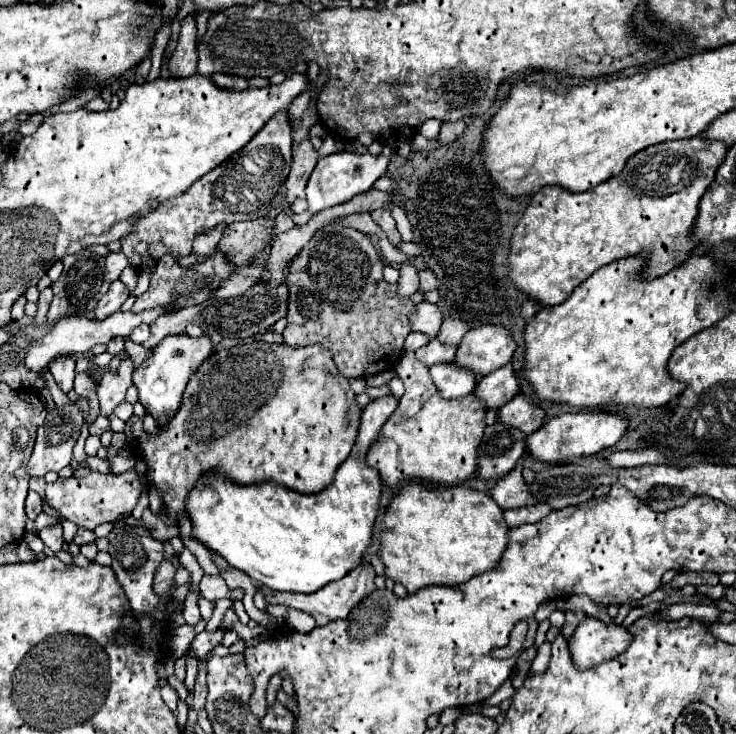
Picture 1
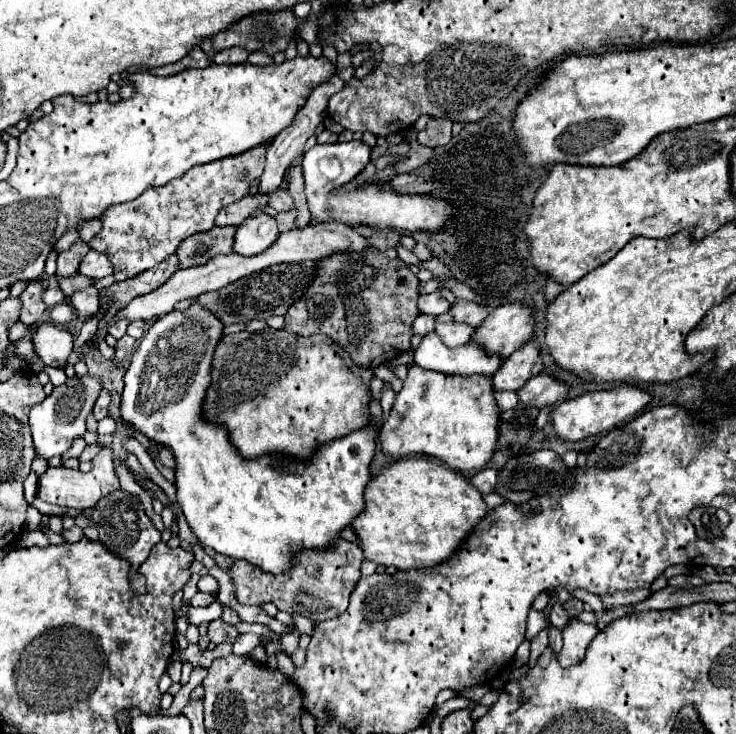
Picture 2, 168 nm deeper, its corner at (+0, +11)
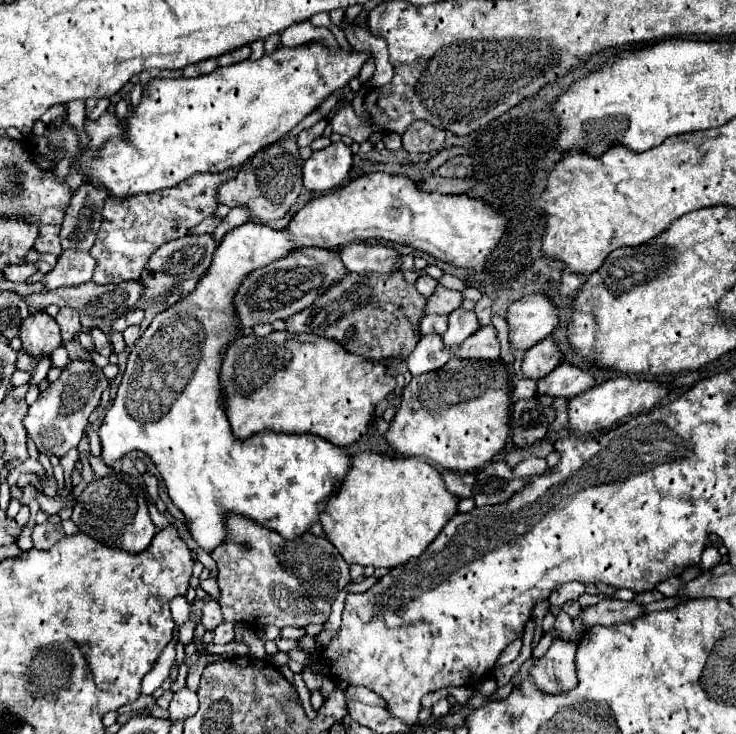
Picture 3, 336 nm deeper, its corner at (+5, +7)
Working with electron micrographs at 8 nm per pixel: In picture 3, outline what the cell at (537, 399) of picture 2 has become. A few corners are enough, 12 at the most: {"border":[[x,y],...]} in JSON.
{"border":[[562,362],[538,380],[538,394],[574,398],[594,376]]}

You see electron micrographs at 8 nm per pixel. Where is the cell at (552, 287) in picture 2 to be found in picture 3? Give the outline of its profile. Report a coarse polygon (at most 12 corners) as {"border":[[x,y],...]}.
{"border":[[565,272],[558,288],[561,294],[576,294],[585,275]]}

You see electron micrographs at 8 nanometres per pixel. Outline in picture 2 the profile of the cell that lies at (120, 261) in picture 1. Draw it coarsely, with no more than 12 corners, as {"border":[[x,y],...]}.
{"border":[[89,250],[81,274],[105,278],[113,264],[105,252]]}

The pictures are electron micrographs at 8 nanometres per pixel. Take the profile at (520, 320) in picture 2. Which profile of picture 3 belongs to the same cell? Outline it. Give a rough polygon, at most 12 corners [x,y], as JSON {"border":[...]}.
{"border":[[548,296],[510,304],[512,346],[528,350],[552,334],[558,312]]}

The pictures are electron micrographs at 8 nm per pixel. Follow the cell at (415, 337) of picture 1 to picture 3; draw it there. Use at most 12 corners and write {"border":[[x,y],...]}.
{"border":[[430,314],[422,320],[422,334],[444,334],[448,316]]}

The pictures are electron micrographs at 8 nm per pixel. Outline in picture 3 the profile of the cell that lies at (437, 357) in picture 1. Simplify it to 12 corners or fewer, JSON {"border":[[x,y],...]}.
{"border":[[454,310],[444,344],[454,346],[480,328],[476,314]]}

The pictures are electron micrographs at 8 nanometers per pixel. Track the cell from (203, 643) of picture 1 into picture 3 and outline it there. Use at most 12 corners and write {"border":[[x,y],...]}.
{"border":[[222,622],[214,630],[214,644],[234,640],[234,624]]}

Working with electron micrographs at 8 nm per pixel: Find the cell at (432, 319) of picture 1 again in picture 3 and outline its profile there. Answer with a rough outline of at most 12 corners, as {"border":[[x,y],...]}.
{"border":[[436,286],[426,314],[450,314],[462,306],[460,292]]}

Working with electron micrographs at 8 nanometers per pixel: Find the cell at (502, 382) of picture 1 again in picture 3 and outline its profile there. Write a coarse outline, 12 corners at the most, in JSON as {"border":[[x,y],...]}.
{"border":[[552,336],[534,344],[522,362],[526,378],[540,380],[562,362]]}

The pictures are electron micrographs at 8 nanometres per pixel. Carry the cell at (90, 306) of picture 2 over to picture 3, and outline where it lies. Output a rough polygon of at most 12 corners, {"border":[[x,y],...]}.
{"border":[[60,308],[56,322],[62,344],[80,332],[80,318],[72,308]]}

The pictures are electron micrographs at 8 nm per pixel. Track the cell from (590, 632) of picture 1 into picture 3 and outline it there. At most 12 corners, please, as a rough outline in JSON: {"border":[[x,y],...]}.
{"border":[[554,640],[530,668],[534,684],[562,694],[578,684],[576,644]]}

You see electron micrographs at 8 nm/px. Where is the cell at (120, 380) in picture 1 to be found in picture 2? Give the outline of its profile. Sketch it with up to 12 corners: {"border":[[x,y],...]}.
{"border":[[123,336],[115,344],[113,364],[119,366],[135,346],[135,338]]}

